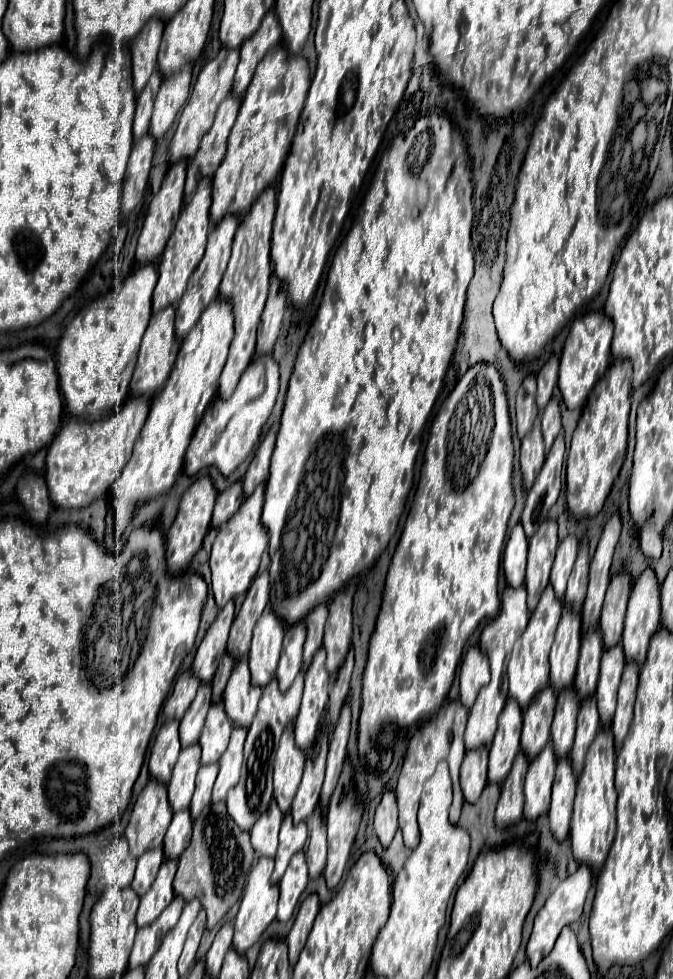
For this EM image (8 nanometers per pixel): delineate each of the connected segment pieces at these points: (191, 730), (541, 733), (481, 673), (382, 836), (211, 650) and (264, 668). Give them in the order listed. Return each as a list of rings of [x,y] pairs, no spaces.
[[[202,683],[192,705],[188,707],[188,711],[184,713],[182,721],[180,721],[180,741],[182,741],[182,747],[186,745],[192,745],[198,741],[200,737],[200,731],[202,731],[202,725],[204,725],[204,719],[206,719],[206,711],[212,703],[212,687],[210,683]]]
[[[550,685],[542,689],[526,707],[522,741],[520,741],[520,747],[526,753],[526,757],[534,759],[542,751],[542,745],[546,745],[546,741],[550,739],[554,707],[556,707],[556,693]]]
[[[470,647],[462,659],[460,667],[460,701],[466,709],[474,705],[478,691],[488,685],[490,669],[486,653],[480,647]]]
[[[388,791],[382,795],[376,813],[374,813],[374,831],[384,847],[392,841],[398,829],[398,811],[396,811],[396,793]]]
[[[226,605],[216,617],[216,621],[210,625],[210,629],[206,631],[202,643],[198,645],[192,671],[200,681],[212,681],[214,671],[226,653],[226,641],[232,619],[234,619],[234,607]]]
[[[266,607],[254,627],[252,645],[248,653],[254,685],[264,687],[274,677],[282,649],[282,637],[284,637],[284,627],[280,619],[274,615],[270,607]]]

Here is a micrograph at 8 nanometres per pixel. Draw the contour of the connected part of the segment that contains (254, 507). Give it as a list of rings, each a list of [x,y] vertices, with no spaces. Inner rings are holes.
[[[258,485],[250,497],[244,499],[242,507],[220,527],[218,537],[212,545],[210,553],[210,569],[212,569],[212,593],[218,607],[224,607],[236,595],[246,593],[252,579],[256,577],[260,557],[268,545],[268,533],[260,521],[264,501],[264,485]]]

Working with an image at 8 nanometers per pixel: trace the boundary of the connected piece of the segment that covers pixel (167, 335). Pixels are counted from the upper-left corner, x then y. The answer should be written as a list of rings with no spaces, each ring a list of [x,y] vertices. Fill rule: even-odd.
[[[170,305],[170,307],[152,315],[148,329],[142,337],[136,371],[134,371],[132,381],[130,381],[130,395],[132,397],[136,397],[136,395],[156,395],[158,393],[158,389],[166,383],[170,369],[174,367],[178,347],[180,345],[178,345],[178,339],[176,339],[176,333],[174,333],[174,307]]]

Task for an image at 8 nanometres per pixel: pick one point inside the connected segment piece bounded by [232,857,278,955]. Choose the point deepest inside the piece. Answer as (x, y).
(257, 910)

